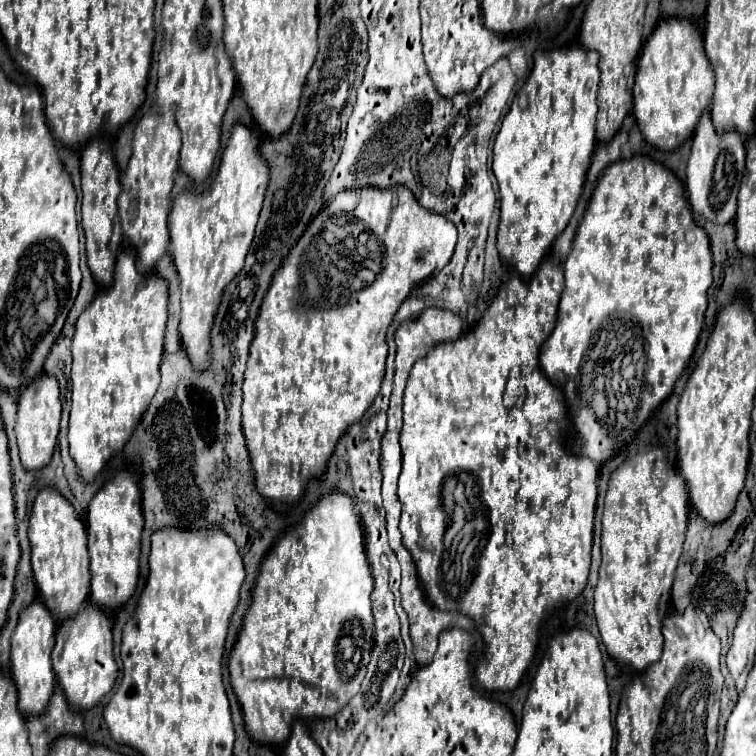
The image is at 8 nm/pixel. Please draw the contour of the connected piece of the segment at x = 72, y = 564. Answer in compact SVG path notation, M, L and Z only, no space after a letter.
M44 487L30 511L30 547L32 547L32 569L38 585L38 593L50 613L58 619L68 619L90 593L90 571L88 571L88 549L86 549L86 527L76 515L70 501L54 487Z

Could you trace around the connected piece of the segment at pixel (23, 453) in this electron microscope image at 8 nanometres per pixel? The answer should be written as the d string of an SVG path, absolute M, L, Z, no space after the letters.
M40 373L32 385L28 385L20 393L18 401L18 419L16 419L16 437L18 437L18 449L20 449L20 459L24 469L42 469L56 447L56 437L58 437L58 425L60 425L60 389L58 381L54 377L48 377L48 373Z

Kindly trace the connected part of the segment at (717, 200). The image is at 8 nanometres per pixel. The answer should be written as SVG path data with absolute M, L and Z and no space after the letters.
M706 109L696 125L694 137L692 137L692 153L688 159L686 169L686 189L688 189L688 201L692 205L692 211L712 223L724 225L730 223L736 215L736 195L744 171L744 137L738 131L724 131L718 133L712 125L710 111Z

